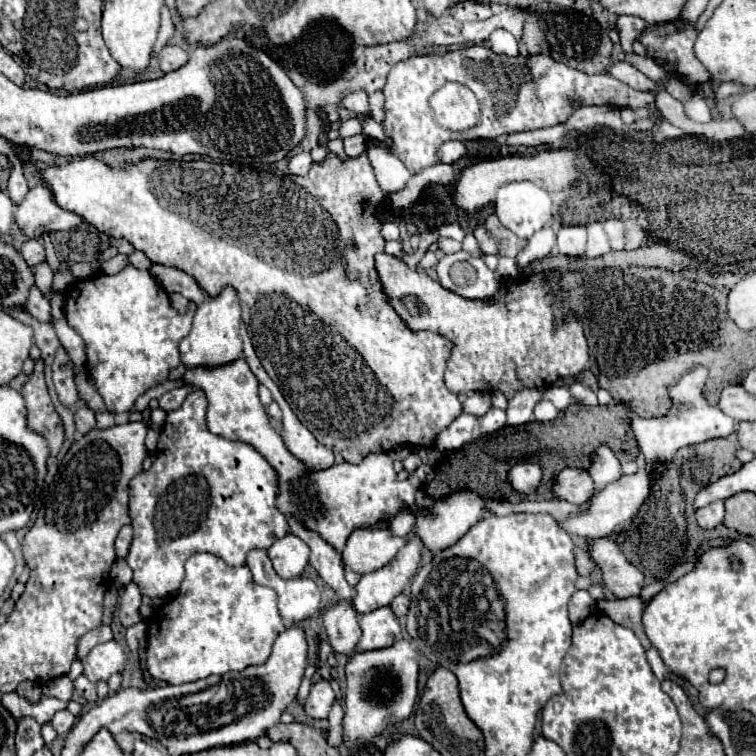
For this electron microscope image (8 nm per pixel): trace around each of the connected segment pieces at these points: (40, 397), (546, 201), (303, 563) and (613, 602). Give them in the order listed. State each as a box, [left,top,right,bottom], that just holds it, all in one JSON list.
[[21,359,65,457],[495,181,551,239],[269,535,309,579],[597,597,651,649]]

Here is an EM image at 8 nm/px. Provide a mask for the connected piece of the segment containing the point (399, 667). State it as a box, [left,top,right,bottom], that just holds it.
[343,639,417,751]

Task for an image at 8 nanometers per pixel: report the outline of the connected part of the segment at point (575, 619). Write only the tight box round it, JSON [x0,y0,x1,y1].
[569,589,595,623]

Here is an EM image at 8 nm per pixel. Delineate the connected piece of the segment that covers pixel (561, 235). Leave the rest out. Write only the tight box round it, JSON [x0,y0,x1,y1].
[557,225,587,255]

